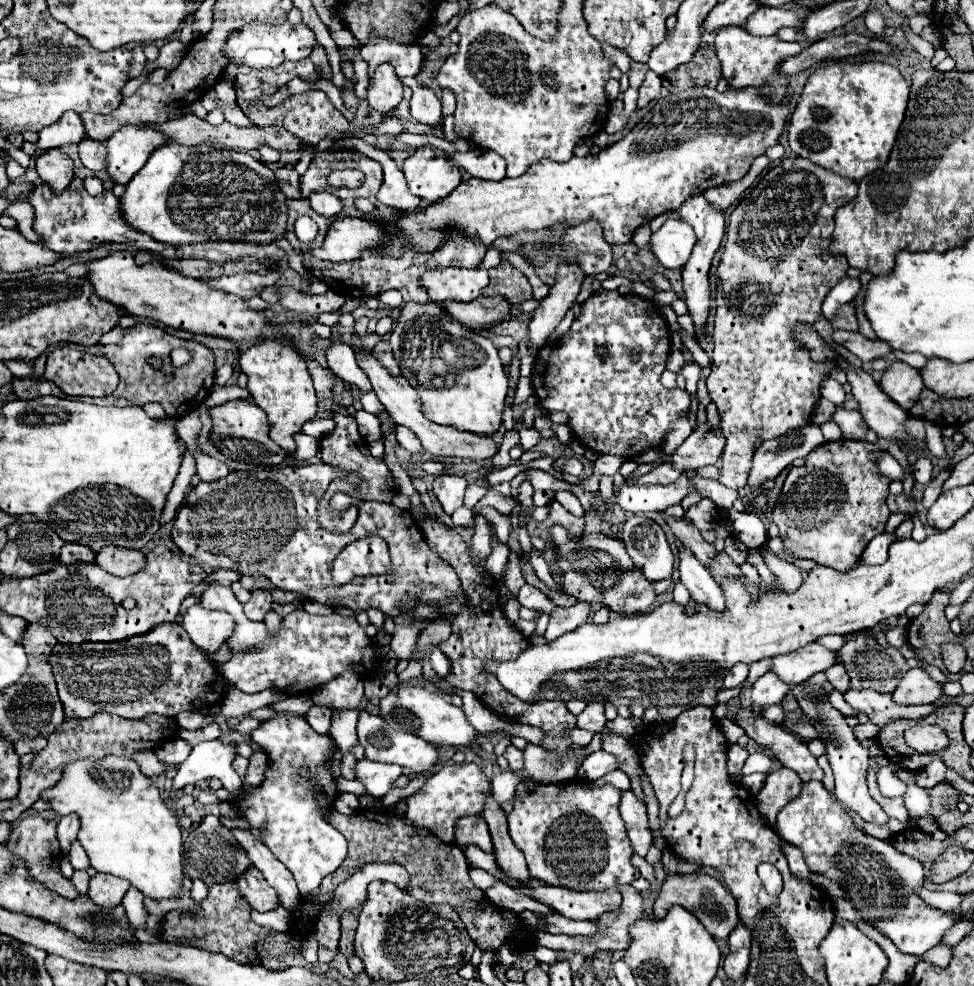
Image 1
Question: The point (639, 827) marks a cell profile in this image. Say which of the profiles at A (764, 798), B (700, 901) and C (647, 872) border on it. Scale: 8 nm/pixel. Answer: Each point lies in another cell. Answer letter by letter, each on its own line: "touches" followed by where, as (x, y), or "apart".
A: apart
B: apart
C: touches (639, 855)

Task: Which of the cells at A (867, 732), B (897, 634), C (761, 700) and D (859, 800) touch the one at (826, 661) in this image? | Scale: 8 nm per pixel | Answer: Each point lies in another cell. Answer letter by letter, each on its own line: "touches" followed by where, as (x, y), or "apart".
A: apart
B: apart
C: touches (780, 678)
D: touches (804, 680)

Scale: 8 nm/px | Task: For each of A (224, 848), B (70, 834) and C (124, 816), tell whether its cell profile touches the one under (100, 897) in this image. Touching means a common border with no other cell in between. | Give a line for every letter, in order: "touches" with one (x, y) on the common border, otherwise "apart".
A: apart
B: apart
C: touches (116, 876)

